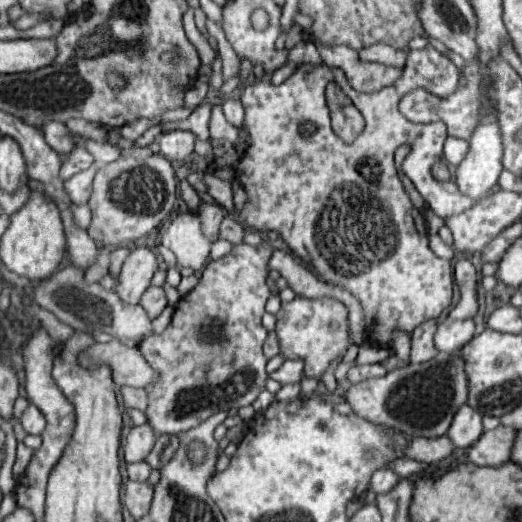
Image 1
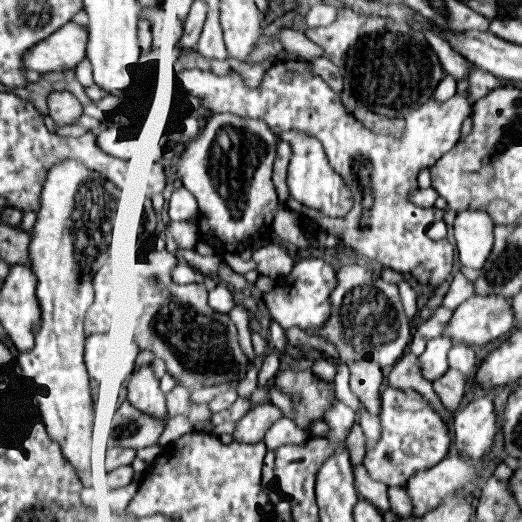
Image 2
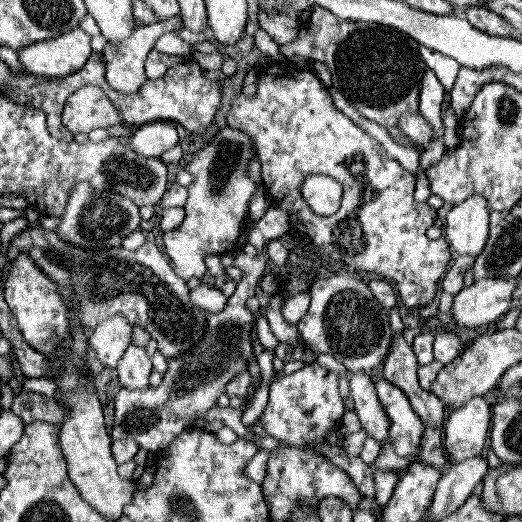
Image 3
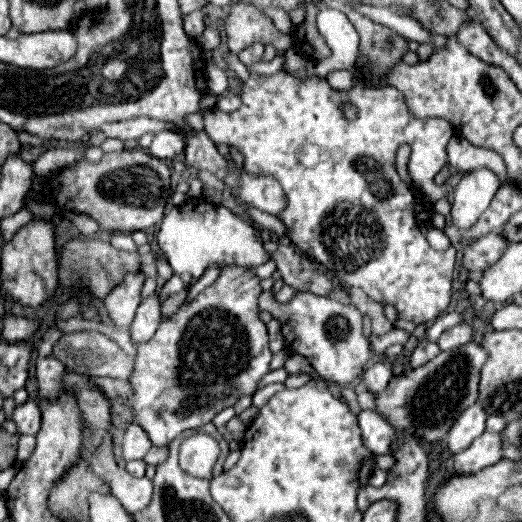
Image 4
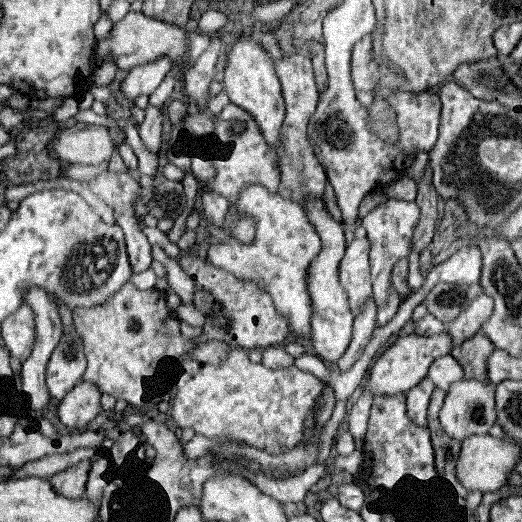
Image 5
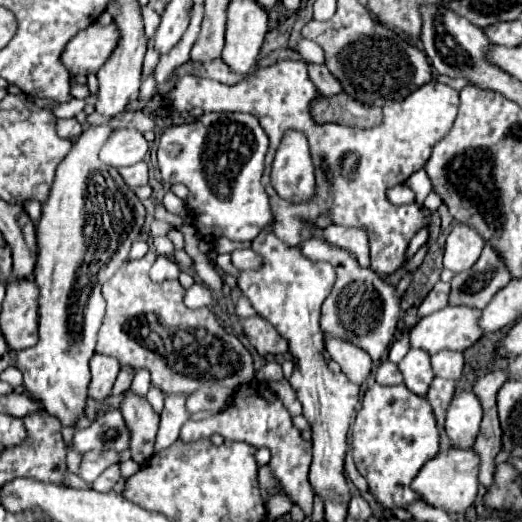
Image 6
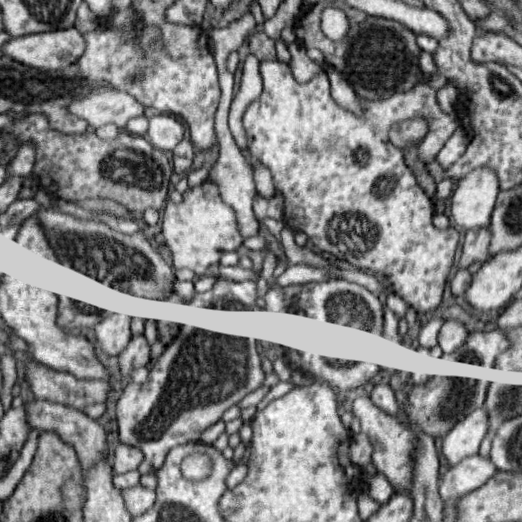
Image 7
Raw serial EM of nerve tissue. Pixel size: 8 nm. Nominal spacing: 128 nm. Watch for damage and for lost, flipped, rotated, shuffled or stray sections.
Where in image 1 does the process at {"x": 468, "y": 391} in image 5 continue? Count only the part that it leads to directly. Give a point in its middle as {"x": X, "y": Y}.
{"x": 466, "y": 429}

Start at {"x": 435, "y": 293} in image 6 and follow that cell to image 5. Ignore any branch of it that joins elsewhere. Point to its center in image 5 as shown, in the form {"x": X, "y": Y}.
{"x": 428, "y": 326}

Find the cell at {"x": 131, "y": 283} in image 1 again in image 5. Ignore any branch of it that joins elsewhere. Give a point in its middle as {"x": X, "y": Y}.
{"x": 83, "y": 403}

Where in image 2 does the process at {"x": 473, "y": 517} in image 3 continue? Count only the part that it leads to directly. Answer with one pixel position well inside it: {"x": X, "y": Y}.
{"x": 497, "y": 507}

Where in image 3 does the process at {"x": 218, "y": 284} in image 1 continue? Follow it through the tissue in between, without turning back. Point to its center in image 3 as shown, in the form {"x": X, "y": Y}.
{"x": 153, "y": 416}

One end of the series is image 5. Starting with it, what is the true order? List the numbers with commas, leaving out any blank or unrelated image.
5, 6, 2, 3, 7, 4, 1

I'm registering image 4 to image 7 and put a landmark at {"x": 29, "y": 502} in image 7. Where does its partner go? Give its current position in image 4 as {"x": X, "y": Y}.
{"x": 31, "y": 492}

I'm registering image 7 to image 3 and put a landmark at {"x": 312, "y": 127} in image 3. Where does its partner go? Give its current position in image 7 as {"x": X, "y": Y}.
{"x": 313, "y": 122}

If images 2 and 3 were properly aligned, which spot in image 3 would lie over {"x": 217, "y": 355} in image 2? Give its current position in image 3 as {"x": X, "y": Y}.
{"x": 206, "y": 353}

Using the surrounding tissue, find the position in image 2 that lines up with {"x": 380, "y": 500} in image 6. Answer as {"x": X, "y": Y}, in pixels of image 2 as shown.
{"x": 385, "y": 501}

